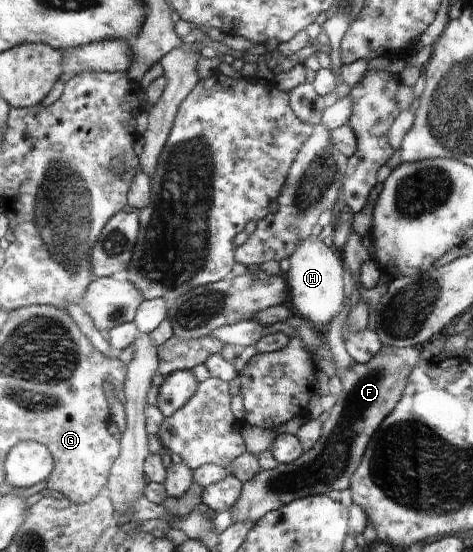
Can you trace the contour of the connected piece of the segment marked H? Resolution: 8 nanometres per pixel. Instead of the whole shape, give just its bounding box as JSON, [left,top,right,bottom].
[284,238,343,328]

